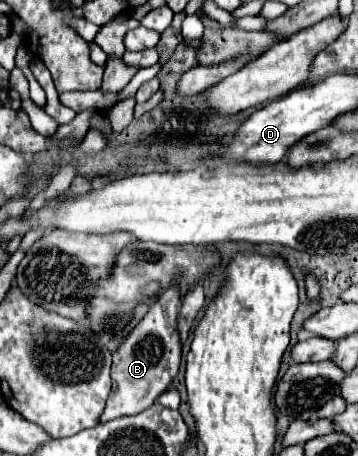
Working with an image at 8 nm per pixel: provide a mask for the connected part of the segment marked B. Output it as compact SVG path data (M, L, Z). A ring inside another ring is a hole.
M169 285L157 299L157 303L149 309L149 313L141 319L141 323L123 341L123 345L113 353L111 365L113 389L107 399L107 407L99 417L101 423L123 415L137 415L149 409L177 375L181 363L181 339L177 331L179 305L181 305L179 285Z

